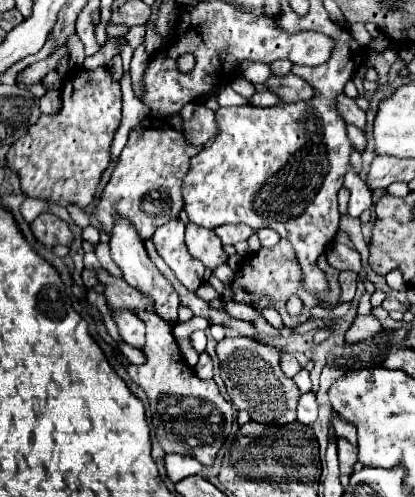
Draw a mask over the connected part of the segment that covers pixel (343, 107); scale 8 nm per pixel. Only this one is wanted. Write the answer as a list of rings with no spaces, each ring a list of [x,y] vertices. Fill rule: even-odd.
[[[344,94],[338,96],[338,110],[340,110],[342,118],[348,124],[354,124],[356,128],[360,128],[364,132],[364,128],[366,128],[366,112],[360,110],[352,98],[348,98]]]

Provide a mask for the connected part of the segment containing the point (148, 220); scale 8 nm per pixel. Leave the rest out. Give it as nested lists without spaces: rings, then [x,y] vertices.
[[[148,116],[128,134],[128,144],[120,154],[110,182],[102,190],[100,202],[94,210],[94,216],[100,222],[100,228],[110,234],[114,228],[114,218],[126,218],[138,232],[140,240],[150,240],[158,226],[166,224],[172,218],[178,218],[184,200],[180,194],[180,180],[188,170],[188,160],[196,156],[200,148],[190,146],[184,136],[166,124],[162,118]]]

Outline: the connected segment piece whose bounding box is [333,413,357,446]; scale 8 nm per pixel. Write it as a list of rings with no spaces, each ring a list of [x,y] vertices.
[[[334,413],[333,425],[338,437],[346,438],[352,445],[357,446],[357,430],[351,423],[344,423]]]

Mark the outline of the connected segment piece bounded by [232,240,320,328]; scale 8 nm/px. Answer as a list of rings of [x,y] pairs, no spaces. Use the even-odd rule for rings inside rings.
[[[280,240],[274,248],[262,248],[258,254],[252,254],[240,268],[240,272],[236,274],[234,282],[232,282],[232,288],[234,288],[234,300],[236,302],[244,302],[244,304],[250,304],[254,308],[266,308],[266,306],[272,306],[280,312],[282,320],[284,320],[284,326],[292,328],[300,322],[306,322],[308,320],[308,314],[310,314],[310,308],[318,306],[320,300],[316,294],[310,294],[306,292],[306,288],[300,284],[300,270],[296,266],[296,254],[294,254],[294,248],[288,240]],[[292,294],[298,294],[298,298],[302,300],[302,314],[300,316],[290,316],[286,312],[286,302]]]

